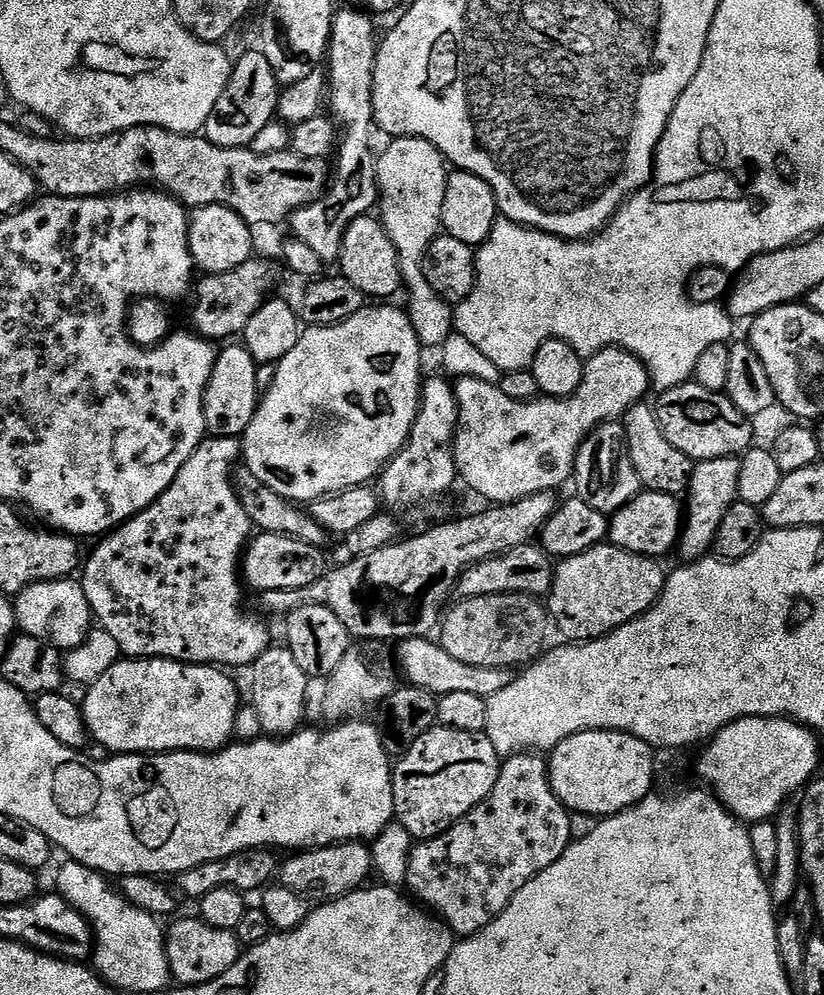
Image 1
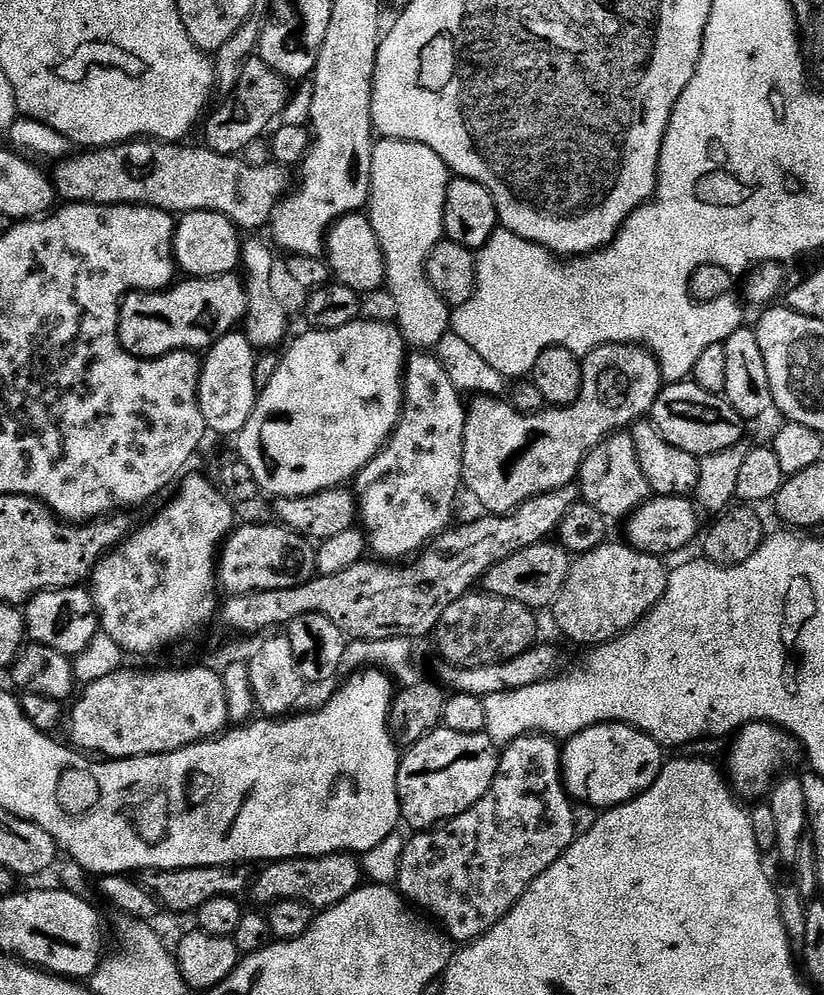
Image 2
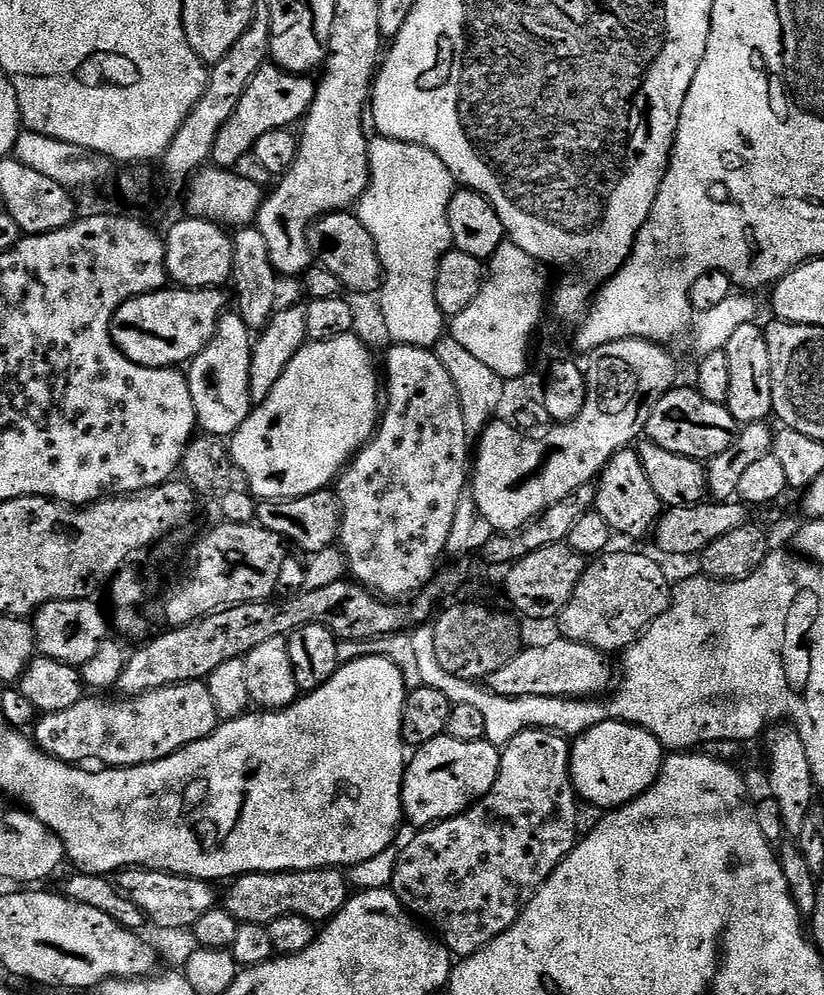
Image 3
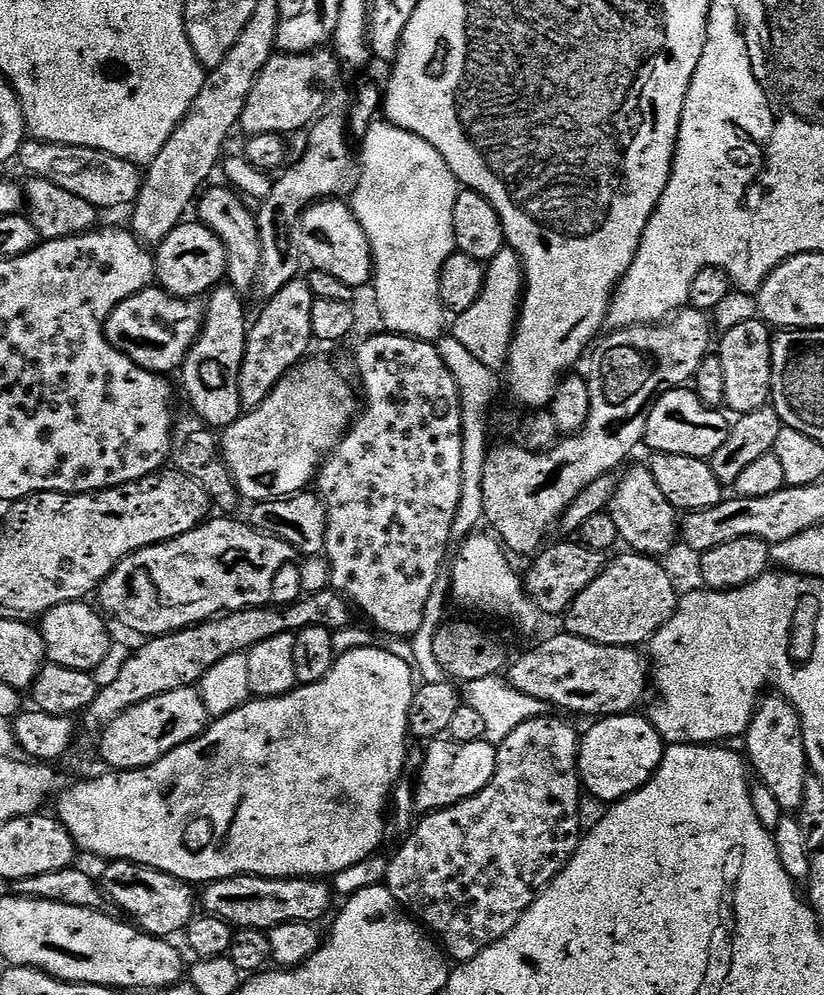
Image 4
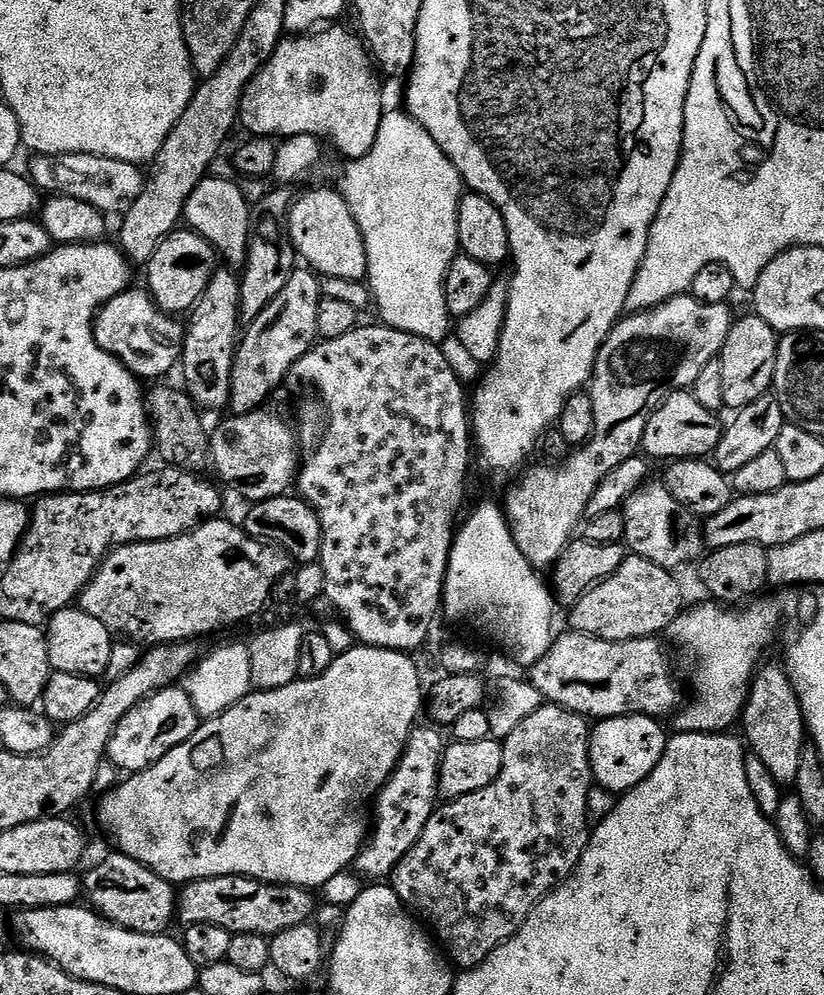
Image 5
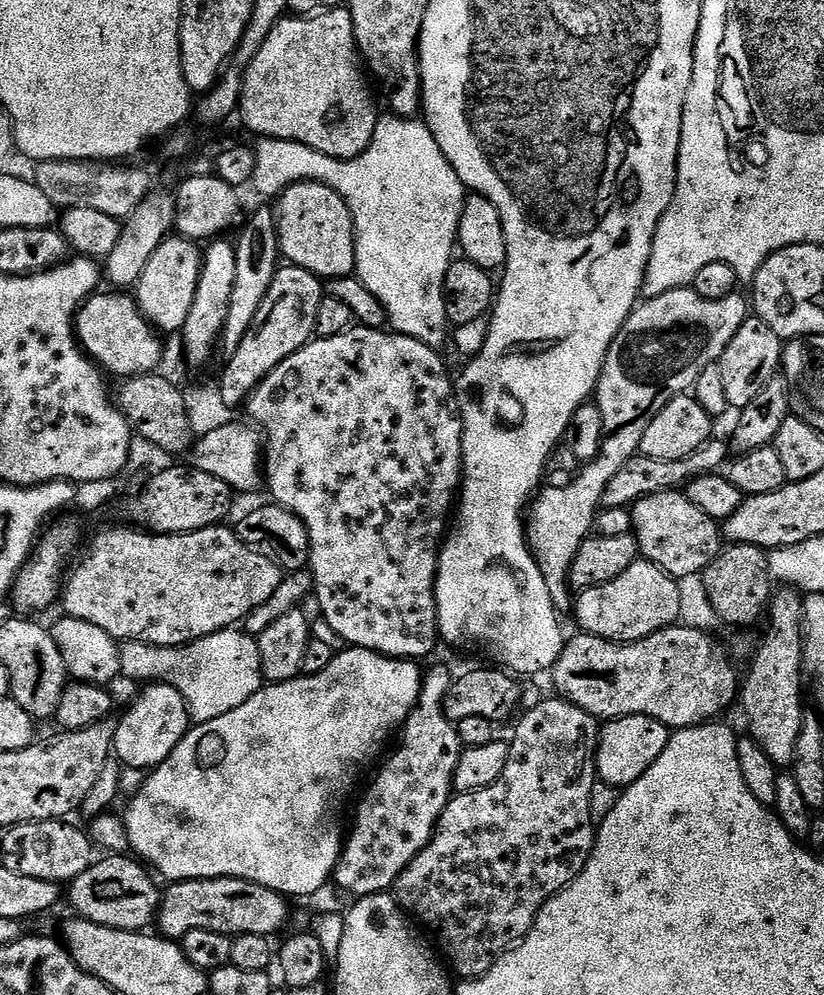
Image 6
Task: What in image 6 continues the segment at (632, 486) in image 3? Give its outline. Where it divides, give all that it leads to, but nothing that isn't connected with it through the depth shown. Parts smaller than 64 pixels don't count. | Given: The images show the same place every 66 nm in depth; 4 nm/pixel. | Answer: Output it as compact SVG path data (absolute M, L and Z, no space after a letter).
M680 490L655 492L643 496L630 508L630 528L643 559L656 564L673 578L696 578L722 551L722 528L709 520L698 506Z

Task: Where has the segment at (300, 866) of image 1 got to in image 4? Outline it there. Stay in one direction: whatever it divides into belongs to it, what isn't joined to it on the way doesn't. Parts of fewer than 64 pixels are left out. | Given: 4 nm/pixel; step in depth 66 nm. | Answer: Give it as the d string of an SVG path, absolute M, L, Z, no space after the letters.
M231 876L213 880L202 892L202 908L207 915L222 918L233 929L267 930L286 922L320 922L334 899L333 885L306 876Z

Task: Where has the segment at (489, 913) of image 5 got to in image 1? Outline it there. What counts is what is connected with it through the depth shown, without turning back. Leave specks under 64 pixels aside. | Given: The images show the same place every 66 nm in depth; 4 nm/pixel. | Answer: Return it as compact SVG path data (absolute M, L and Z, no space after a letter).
M532 750L515 753L501 763L498 782L494 782L494 790L485 803L474 806L470 814L450 825L441 836L413 843L404 884L407 891L443 920L457 937L473 936L506 910L512 896L518 894L526 882L562 858L574 839L571 819L568 809L550 786L547 759Z

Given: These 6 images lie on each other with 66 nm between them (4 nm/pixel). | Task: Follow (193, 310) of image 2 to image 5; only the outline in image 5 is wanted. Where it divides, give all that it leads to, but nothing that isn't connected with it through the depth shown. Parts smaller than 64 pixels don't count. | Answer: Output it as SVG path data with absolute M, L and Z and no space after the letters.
M136 286L129 287L128 291L118 294L109 304L104 305L99 312L96 313L96 341L98 346L102 346L102 350L106 350L114 358L118 358L124 365L131 370L133 374L141 381L156 382L159 376L164 376L172 367L177 367L178 361L182 356L184 347L184 333L186 331L183 323L179 324L175 315L162 311L156 305L155 300L147 291L139 292Z

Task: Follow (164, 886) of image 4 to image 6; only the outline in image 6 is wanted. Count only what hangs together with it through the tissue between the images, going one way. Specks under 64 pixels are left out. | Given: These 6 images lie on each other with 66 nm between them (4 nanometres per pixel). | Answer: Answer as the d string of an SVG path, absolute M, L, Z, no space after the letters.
M108 854L105 857L105 860L97 859L91 868L71 881L66 900L72 903L72 908L76 911L73 913L81 920L123 932L144 932L151 929L148 927L151 924L153 927L162 899L161 889L156 889L156 884L152 881L153 873L131 855Z

